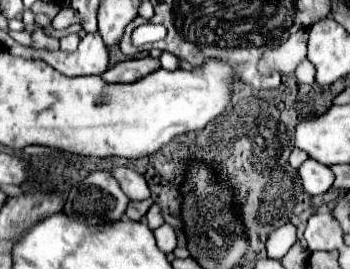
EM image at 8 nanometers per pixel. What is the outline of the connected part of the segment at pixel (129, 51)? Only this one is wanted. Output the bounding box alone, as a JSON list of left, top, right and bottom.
[119,18,145,56]

